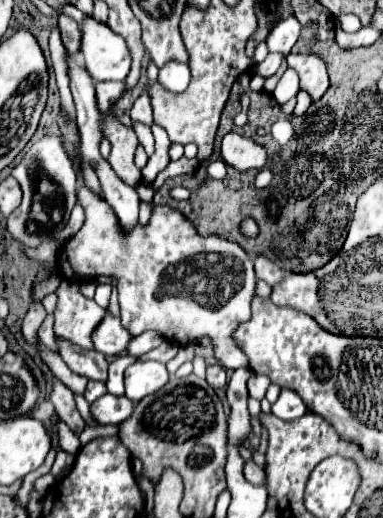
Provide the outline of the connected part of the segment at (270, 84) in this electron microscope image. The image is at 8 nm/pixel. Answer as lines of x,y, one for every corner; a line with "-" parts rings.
286,59
282,62
282,65
278,69
278,71
275,73
275,75
271,76
270,78
266,79
263,90
266,90
267,93
272,93
274,89
276,88
276,85
280,78
282,77
283,73
287,69
287,62

